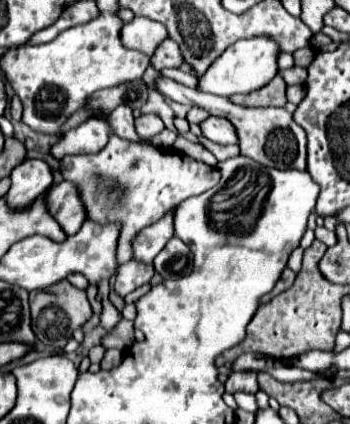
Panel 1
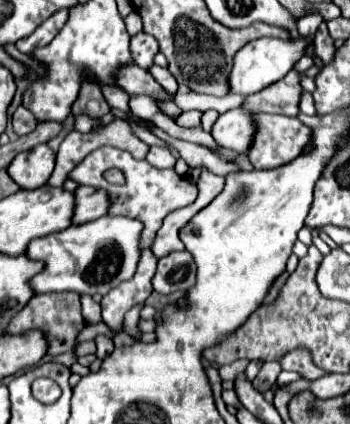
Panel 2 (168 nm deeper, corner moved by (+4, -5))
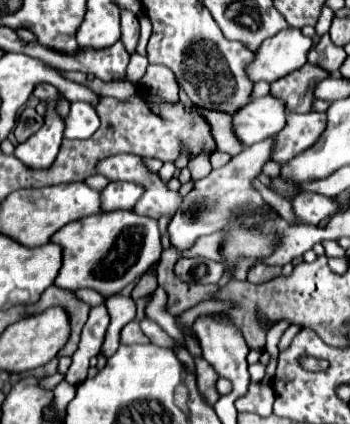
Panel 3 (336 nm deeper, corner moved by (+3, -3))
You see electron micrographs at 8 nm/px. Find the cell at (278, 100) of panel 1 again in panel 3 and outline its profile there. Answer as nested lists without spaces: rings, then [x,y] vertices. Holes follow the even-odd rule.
[[[305,63],[303,69],[289,73],[287,77],[271,83],[271,95],[285,101],[291,113],[309,113],[313,107],[313,85],[323,81],[329,73],[317,65]]]

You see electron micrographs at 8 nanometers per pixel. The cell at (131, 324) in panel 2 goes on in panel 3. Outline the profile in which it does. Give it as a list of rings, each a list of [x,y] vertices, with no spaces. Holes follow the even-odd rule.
[[[131,321],[131,323],[127,323],[127,325],[123,327],[123,331],[121,331],[121,343],[123,343],[123,345],[133,345],[133,343],[149,343],[149,337],[141,331],[139,323]]]

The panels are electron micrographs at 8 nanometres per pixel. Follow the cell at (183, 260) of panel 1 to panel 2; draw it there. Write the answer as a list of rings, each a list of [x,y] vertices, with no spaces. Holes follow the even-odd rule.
[[[172,251],[170,255],[158,259],[158,271],[152,285],[158,293],[184,293],[194,285],[196,265],[188,251]]]

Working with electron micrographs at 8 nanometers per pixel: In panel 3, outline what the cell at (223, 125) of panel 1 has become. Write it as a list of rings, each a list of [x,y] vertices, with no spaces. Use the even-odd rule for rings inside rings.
[[[265,95],[237,111],[233,117],[233,127],[241,143],[253,145],[257,141],[275,137],[285,127],[285,121],[287,121],[285,101]]]

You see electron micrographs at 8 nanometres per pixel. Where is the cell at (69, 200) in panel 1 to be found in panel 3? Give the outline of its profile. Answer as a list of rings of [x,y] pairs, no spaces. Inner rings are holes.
[[[113,181],[101,191],[103,211],[133,209],[143,195],[143,187],[131,181]]]

